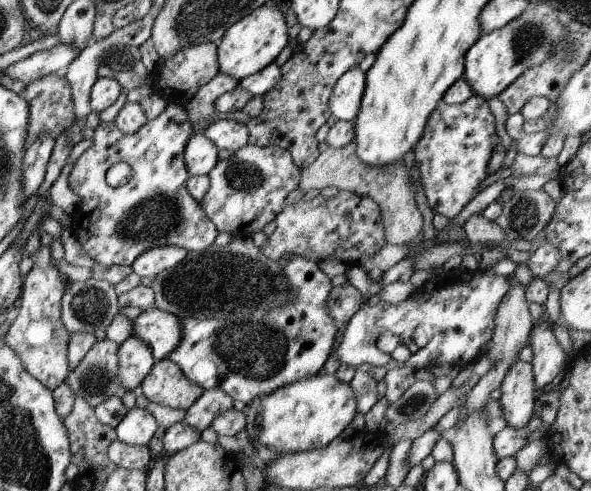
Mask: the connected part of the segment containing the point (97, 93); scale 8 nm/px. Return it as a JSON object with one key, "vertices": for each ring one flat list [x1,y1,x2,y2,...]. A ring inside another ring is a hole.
{"vertices":[[98,77,89,92,90,112,84,128,95,129,99,124,98,114,108,108,120,96,120,85,112,77]]}

